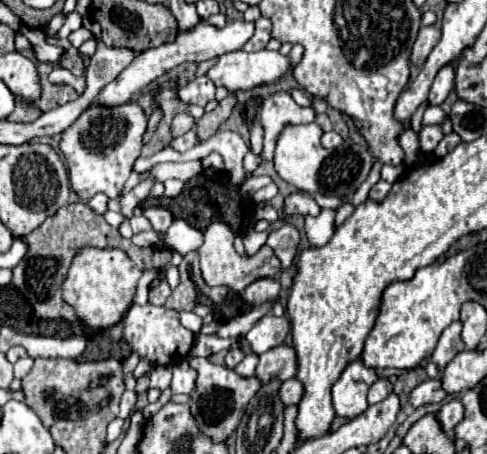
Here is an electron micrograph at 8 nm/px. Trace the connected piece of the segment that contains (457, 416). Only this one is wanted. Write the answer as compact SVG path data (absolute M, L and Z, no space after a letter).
M456 397L450 403L442 405L442 409L438 411L438 419L442 423L442 429L446 433L452 433L454 427L462 421L462 401Z

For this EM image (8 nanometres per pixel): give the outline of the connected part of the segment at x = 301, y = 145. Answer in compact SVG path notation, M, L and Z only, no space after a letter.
M316 123L286 125L278 137L276 155L274 155L274 167L278 175L286 183L310 195L322 193L330 197L346 197L346 195L352 197L356 189L368 179L368 173L374 165L374 157L370 155L368 147L356 143L352 145L348 143L336 149L324 149L320 137L322 137L322 129Z

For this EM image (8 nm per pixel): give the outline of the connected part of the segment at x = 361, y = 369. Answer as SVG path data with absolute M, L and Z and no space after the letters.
M352 361L344 369L342 377L332 387L332 405L338 417L354 419L366 411L366 393L370 385L378 379L374 369L362 365L362 361Z

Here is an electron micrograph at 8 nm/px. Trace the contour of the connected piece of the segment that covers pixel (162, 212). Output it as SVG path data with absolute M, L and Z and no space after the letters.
M148 207L148 209L144 209L144 215L150 219L154 231L158 231L158 235L162 235L174 221L172 213L166 207Z

